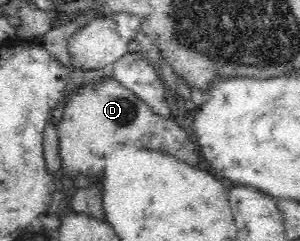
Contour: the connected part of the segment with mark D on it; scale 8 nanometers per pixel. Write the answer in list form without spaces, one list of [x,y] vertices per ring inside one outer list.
[[[104,77],[97,83],[88,83],[76,89],[67,100],[62,117],[56,127],[59,155],[62,159],[61,168],[72,179],[77,176],[92,177],[104,173],[104,165],[108,156],[116,149],[128,146],[144,146],[148,150],[162,150],[162,152],[171,154],[196,167],[205,166],[203,157],[199,152],[199,146],[192,139],[187,127],[175,122],[173,117],[162,117],[156,114],[146,101],[128,90],[114,77]]]

